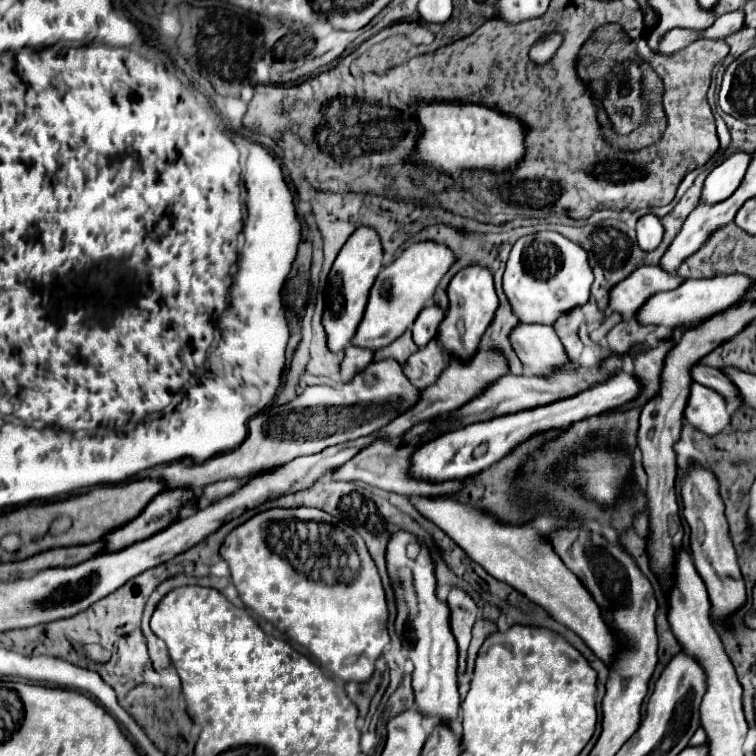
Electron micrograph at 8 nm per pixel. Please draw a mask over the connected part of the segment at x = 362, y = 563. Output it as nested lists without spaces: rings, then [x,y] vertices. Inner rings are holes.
[[[296,507],[296,509],[270,509],[270,511],[262,511],[258,513],[256,517],[248,519],[244,525],[236,527],[224,541],[222,549],[220,549],[220,555],[222,559],[228,561],[230,565],[230,575],[232,575],[232,581],[240,593],[240,599],[244,601],[246,607],[250,607],[256,615],[260,615],[262,619],[270,621],[276,629],[280,629],[282,633],[286,633],[292,641],[304,645],[310,649],[310,653],[316,657],[316,661],[326,669],[330,671],[334,677],[350,683],[364,683],[372,677],[374,673],[374,663],[376,659],[384,653],[384,649],[388,647],[390,643],[390,635],[388,635],[388,603],[386,603],[386,595],[384,595],[384,587],[382,587],[382,581],[380,581],[380,575],[378,575],[378,569],[362,541],[362,537],[346,523],[342,523],[340,519],[328,515],[326,511],[320,511],[320,509],[310,509],[310,507]]]

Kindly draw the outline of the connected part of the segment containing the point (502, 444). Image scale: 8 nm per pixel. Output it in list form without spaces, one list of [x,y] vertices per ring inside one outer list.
[[[620,371],[610,381],[590,387],[590,391],[582,391],[580,395],[574,395],[570,399],[562,399],[562,401],[556,401],[556,403],[550,403],[544,407],[536,407],[532,411],[520,411],[520,413],[496,417],[492,421],[474,423],[468,427],[450,431],[448,435],[440,435],[440,439],[432,439],[432,443],[424,443],[424,447],[418,447],[410,455],[408,475],[416,481],[430,481],[430,483],[444,483],[444,481],[452,481],[452,479],[472,477],[472,475],[488,469],[498,459],[502,459],[520,441],[534,435],[536,431],[566,427],[580,419],[604,413],[614,407],[622,407],[622,405],[634,401],[640,395],[640,391],[642,391],[640,379],[634,373]]]

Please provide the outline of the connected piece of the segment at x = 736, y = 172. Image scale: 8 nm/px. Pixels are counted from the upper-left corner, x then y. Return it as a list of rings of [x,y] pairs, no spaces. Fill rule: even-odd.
[[[734,153],[726,161],[722,161],[718,167],[714,167],[704,181],[700,203],[716,205],[716,203],[728,199],[738,189],[748,163],[750,163],[750,155]]]

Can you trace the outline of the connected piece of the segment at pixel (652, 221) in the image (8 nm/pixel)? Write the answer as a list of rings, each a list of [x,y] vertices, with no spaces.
[[[652,213],[640,217],[636,231],[638,231],[638,245],[644,251],[654,251],[662,243],[664,227],[662,227],[662,221]]]

